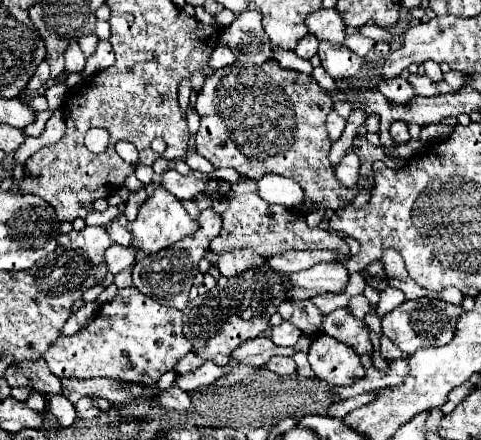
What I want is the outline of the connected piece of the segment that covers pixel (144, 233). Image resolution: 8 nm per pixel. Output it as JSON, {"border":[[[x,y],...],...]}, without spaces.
{"border":[[[157,185],[151,193],[151,197],[139,207],[139,215],[133,223],[129,223],[129,231],[133,233],[133,247],[143,249],[147,253],[155,253],[159,249],[171,247],[175,241],[183,239],[185,235],[193,235],[197,231],[199,223],[191,219],[187,209],[183,207],[181,199],[177,199],[173,193],[169,193],[163,185]]]}

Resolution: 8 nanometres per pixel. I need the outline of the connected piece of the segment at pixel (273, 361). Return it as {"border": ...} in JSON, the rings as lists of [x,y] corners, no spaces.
{"border":[[[275,355],[267,361],[265,365],[269,371],[277,373],[277,375],[283,375],[283,377],[289,377],[289,375],[295,375],[295,363],[291,357],[281,357],[281,355]]]}

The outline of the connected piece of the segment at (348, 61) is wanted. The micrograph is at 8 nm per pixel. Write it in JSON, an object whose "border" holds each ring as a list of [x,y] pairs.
{"border":[[[329,41],[319,43],[319,59],[333,79],[355,77],[363,65],[363,59],[349,51],[345,45],[335,45]]]}

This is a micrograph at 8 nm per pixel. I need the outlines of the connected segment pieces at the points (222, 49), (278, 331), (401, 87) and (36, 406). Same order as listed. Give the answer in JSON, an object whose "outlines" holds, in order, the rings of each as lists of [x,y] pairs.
{"outlines":[[[[217,45],[211,59],[209,59],[209,65],[213,69],[221,69],[223,65],[231,65],[233,61],[235,61],[233,51],[229,51],[229,47],[225,47],[225,45]]],[[[283,321],[281,325],[277,325],[277,327],[271,329],[271,339],[273,339],[275,345],[293,347],[299,341],[299,337],[301,337],[301,331],[295,325],[287,323],[287,321]]],[[[401,77],[389,79],[389,83],[379,83],[377,89],[387,97],[389,103],[395,105],[409,105],[417,97],[417,91],[411,87],[411,83]]],[[[29,387],[29,391],[31,391],[31,395],[29,395],[29,399],[25,401],[25,405],[31,407],[33,411],[45,413],[45,411],[47,411],[47,399],[45,399],[45,395],[43,395],[41,391],[33,389],[33,387]]]]}

